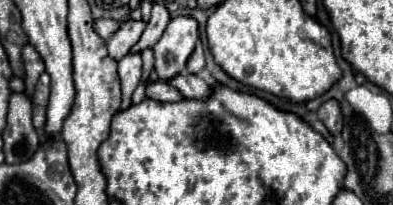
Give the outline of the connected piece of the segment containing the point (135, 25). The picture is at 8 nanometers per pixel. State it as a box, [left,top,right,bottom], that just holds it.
[107,19,145,61]

